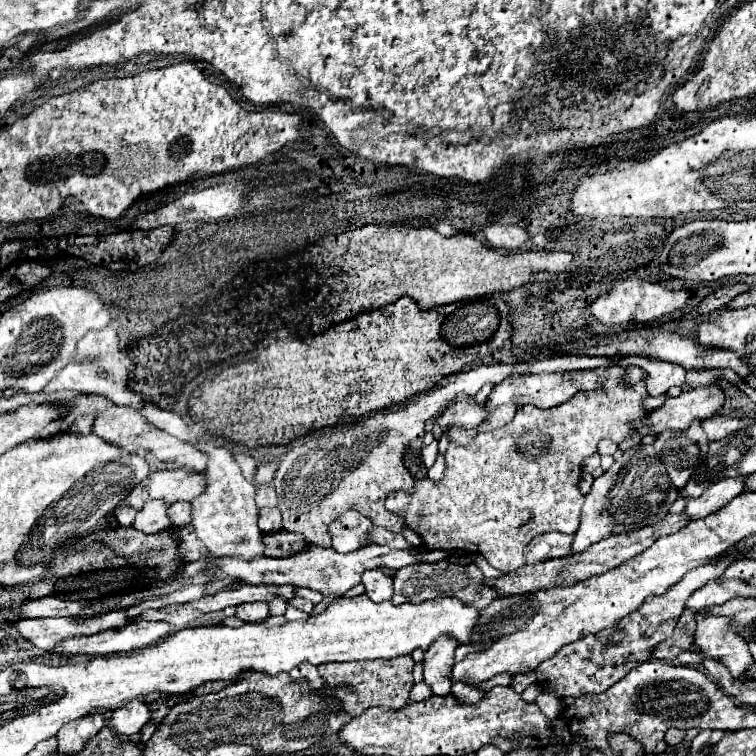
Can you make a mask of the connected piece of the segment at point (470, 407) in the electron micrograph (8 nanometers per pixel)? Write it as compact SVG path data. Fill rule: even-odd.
M466 398L462 402L454 402L450 408L446 408L444 414L436 420L436 424L440 428L460 424L464 430L470 430L470 428L480 426L484 420L486 420L484 404L474 402L474 398Z

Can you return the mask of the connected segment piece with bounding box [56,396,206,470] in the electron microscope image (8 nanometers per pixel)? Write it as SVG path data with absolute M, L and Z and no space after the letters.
M76 396L76 398L70 400L70 406L72 406L72 408L70 408L70 414L64 416L64 418L60 418L60 420L56 422L56 426L58 426L60 430L68 428L68 426L70 426L74 420L78 420L80 416L92 414L92 416L96 416L96 424L92 426L92 430L94 430L100 438L104 438L104 440L108 440L108 442L112 442L112 444L116 444L116 446L128 450L128 452L134 452L136 448L142 448L142 450L148 450L154 458L158 458L158 460L162 460L162 462L174 462L174 464L182 466L182 468L192 468L192 470L204 470L204 468L206 468L206 456L204 456L202 452L198 452L194 446L184 444L184 442L180 442L178 438L174 438L174 436L170 436L170 434L166 434L166 432L162 432L162 430L150 426L146 419L141 414L138 414L138 412L134 412L132 408L112 404L112 402L110 402L108 398L104 398L104 396Z

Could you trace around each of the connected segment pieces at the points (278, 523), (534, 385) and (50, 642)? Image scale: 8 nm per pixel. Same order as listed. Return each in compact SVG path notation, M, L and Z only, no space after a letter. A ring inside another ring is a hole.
M264 508L258 514L258 526L262 532L278 532L282 530L282 518L280 518L280 510L276 508Z
M566 370L566 372L554 372L554 374L508 376L500 384L496 384L496 388L492 390L492 394L486 400L486 408L488 408L488 412L492 412L494 408L498 408L502 404L510 404L510 402L532 404L538 408L554 408L554 406L566 402L568 398L572 398L572 394L576 394L580 390L596 390L598 386L600 386L598 374L592 370Z
M114 610L98 618L76 620L76 618L40 618L40 620L18 620L16 630L18 634L32 642L34 646L48 650L54 648L60 640L72 634L94 634L106 628L118 628L126 624L126 610Z

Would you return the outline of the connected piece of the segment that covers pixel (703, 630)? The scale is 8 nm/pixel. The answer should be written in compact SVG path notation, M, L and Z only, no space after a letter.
M698 612L694 644L700 646L704 654L726 664L734 678L746 678L746 670L754 660L748 642L732 628L732 620L734 618Z

